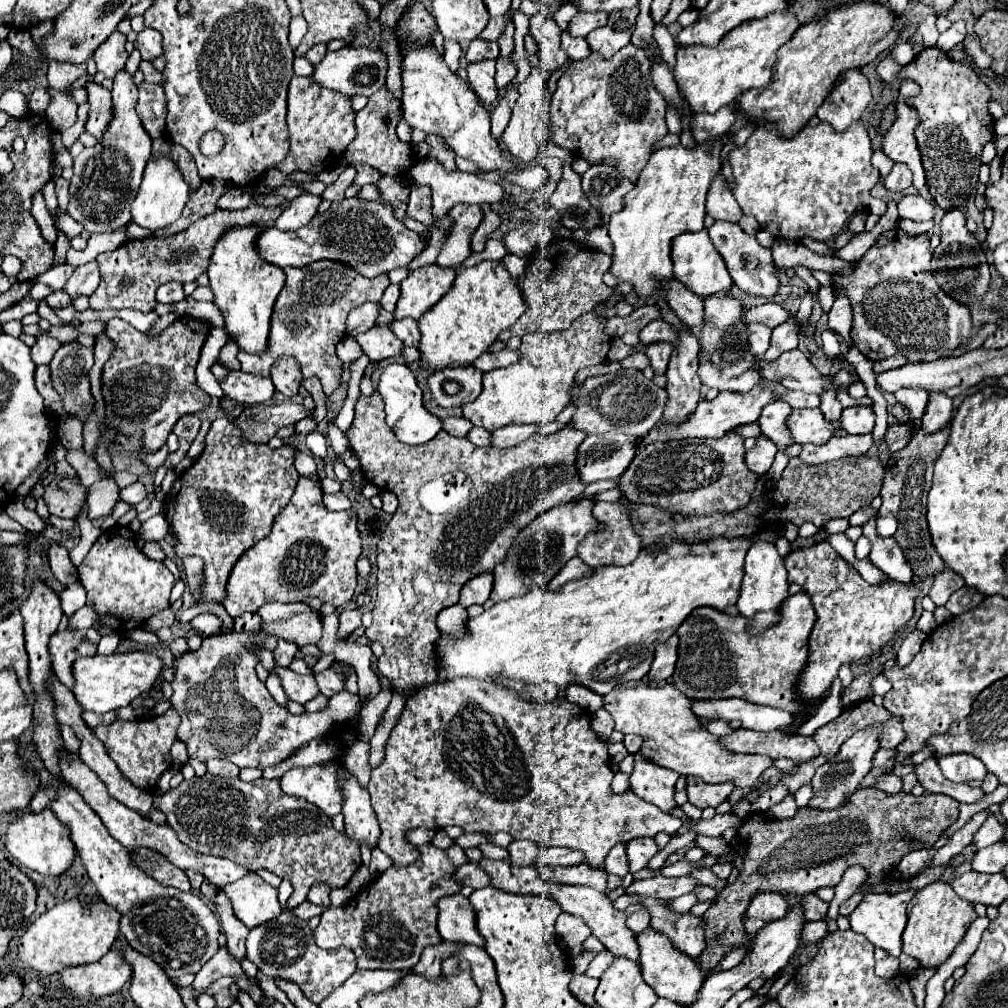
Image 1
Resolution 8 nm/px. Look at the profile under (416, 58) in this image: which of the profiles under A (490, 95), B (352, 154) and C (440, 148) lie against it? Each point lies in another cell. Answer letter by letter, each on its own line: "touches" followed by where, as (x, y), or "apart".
A: touches (475, 93)
B: touches (401, 110)
C: touches (445, 141)

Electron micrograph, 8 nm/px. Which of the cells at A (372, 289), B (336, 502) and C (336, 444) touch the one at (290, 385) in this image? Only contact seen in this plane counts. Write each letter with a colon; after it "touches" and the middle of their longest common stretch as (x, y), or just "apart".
A: touches (294, 358)
B: apart
C: apart

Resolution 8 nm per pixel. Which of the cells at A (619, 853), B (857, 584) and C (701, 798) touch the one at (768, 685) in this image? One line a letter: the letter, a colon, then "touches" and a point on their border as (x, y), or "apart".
A: apart
B: touches (808, 651)
C: apart

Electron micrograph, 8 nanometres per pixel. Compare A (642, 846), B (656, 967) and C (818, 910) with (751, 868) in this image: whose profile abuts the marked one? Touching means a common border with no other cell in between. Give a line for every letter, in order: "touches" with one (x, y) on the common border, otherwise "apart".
A: apart
B: touches (701, 967)
C: touches (806, 893)

